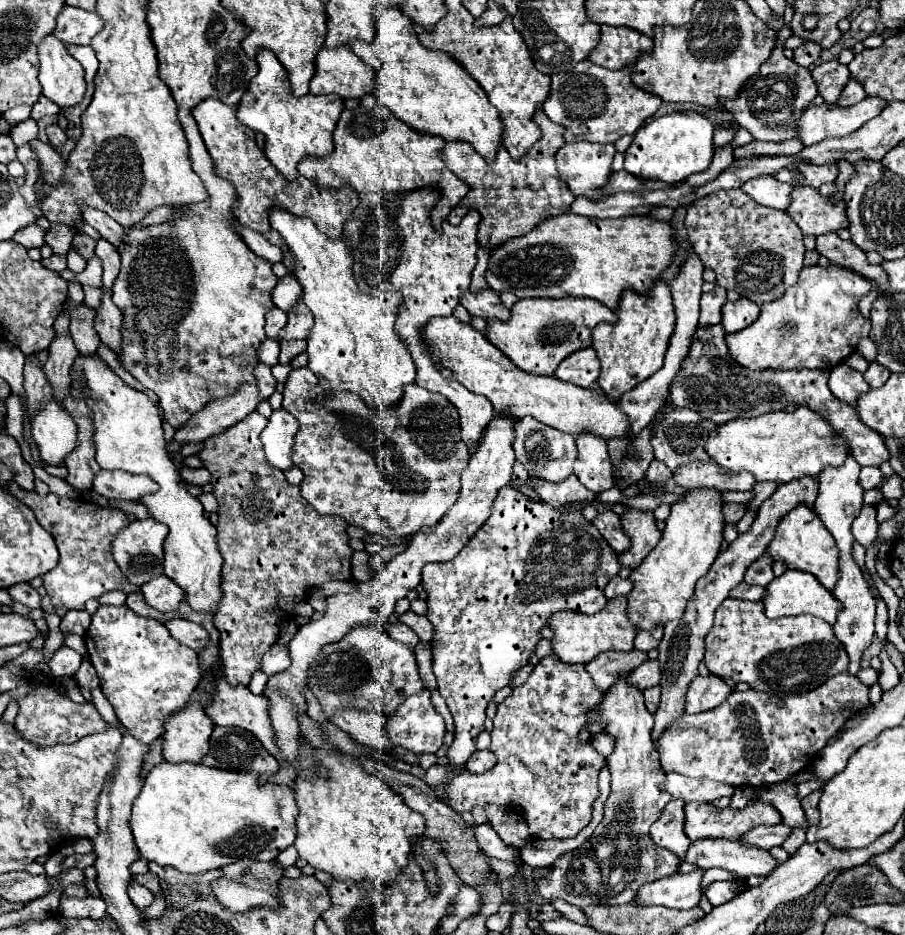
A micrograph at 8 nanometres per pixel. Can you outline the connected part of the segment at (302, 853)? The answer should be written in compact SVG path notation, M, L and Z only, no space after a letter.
M317 749L315 755L321 767L329 771L329 779L311 775L295 779L297 805L301 809L295 839L299 857L313 869L329 873L335 881L371 883L373 889L393 885L407 865L411 839L425 833L425 819L411 811L387 783L363 771L351 757L329 755L323 749Z

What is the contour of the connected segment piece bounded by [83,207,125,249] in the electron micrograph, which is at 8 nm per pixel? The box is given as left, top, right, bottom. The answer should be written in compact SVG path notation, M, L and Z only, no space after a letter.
M85 207L83 209L83 219L101 233L103 239L107 239L115 249L123 243L125 239L125 229L121 225L117 225L109 215L97 211L97 209L91 209L91 207Z

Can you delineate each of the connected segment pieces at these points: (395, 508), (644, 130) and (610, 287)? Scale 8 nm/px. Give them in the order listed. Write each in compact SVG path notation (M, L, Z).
M301 367L293 369L287 383L285 383L285 389L283 389L283 409L287 409L291 415L297 417L299 421L299 431L295 435L295 443L293 443L293 465L297 465L301 471L303 471L303 481L299 485L301 489L301 495L315 507L317 513L321 515L339 515L343 517L349 525L357 525L357 527L363 527L367 533L373 533L373 535L381 535L381 537L409 537L409 535L415 535L421 527L433 527L441 521L441 517L453 507L453 503L457 501L457 495L459 495L459 475L461 471L467 467L467 461L469 461L469 449L467 445L463 443L461 439L461 431L459 431L459 413L457 409L439 393L431 393L415 383L407 385L405 387L405 395L401 399L401 403L393 409L389 409L387 413L383 413L383 419L381 419L381 413L371 409L369 405L365 405L357 395L353 393L327 393L327 397L321 397L320 402L317 399L310 397L309 390L315 387L318 383L318 378L308 367Z
M671 113L643 125L625 151L625 171L639 179L663 181L677 185L693 173L701 173L711 165L713 147L713 123L697 113Z
M563 213L553 219L545 219L533 231L523 237L509 239L497 247L487 265L485 279L497 293L511 291L517 297L589 297L597 299L609 309L619 309L621 293L631 289L635 293L649 293L661 273L669 267L675 255L675 229L667 221L645 217L621 217L621 219L591 219L575 213Z

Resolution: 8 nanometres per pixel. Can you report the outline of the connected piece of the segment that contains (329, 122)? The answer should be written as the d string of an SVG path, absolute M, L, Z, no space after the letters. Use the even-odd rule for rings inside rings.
M259 51L257 65L259 73L253 77L249 89L245 91L237 107L237 119L249 129L261 131L265 135L267 159L287 181L295 181L297 165L301 159L325 157L333 151L333 131L343 111L343 99L337 95L311 93L301 99L293 97L287 71L271 51Z

